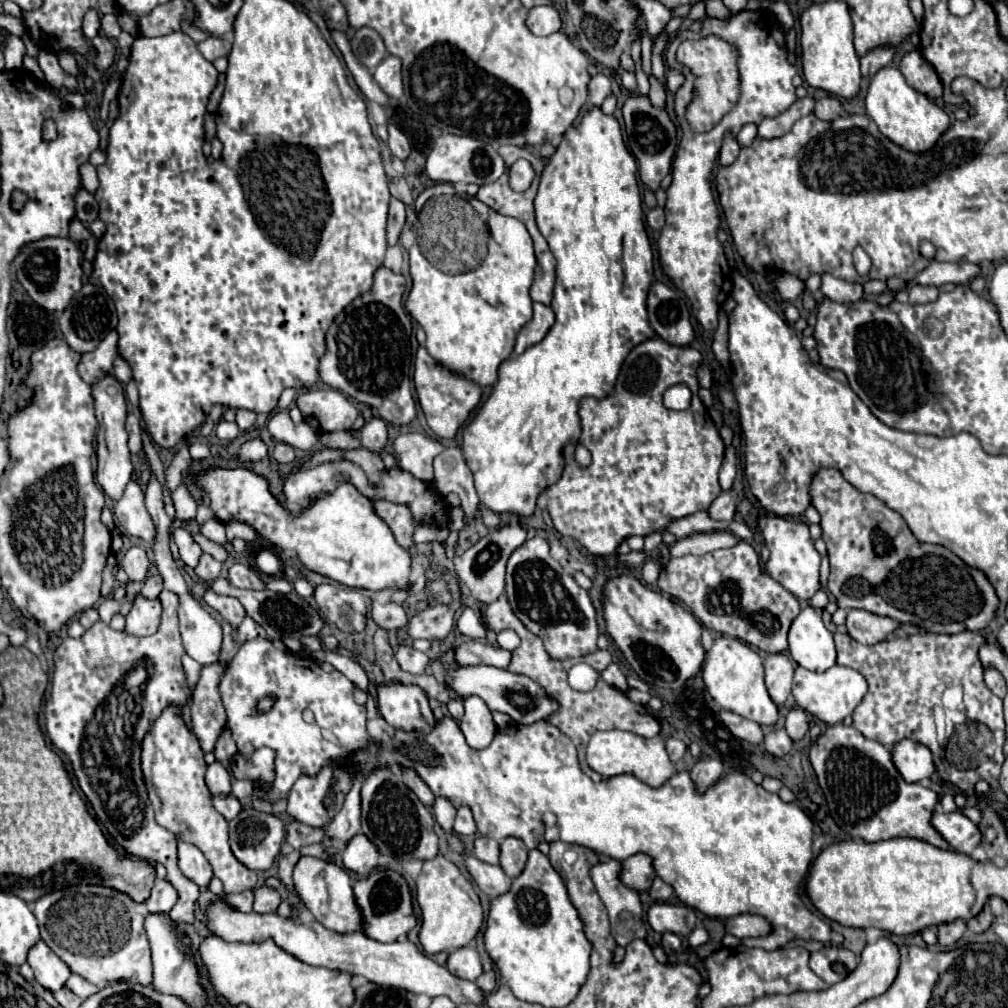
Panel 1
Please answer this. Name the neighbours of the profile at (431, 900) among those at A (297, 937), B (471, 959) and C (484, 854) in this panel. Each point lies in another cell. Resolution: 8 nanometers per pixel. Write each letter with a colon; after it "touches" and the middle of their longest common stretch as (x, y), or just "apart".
A: touches (424, 952)
B: touches (460, 946)
C: apart

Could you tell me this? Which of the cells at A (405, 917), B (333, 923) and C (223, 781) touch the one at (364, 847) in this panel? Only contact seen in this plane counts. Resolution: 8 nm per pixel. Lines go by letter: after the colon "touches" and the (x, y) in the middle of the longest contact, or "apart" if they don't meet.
A: touches (368, 876)
B: touches (346, 870)
C: apart

